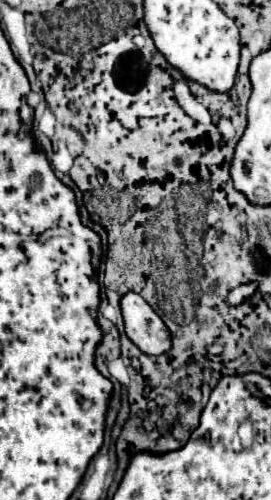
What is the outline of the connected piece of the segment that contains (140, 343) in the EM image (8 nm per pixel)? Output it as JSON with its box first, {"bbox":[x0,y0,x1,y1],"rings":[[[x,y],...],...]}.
{"bbox":[121,293,171,355],"rings":[[[127,293],[121,299],[127,337],[147,355],[163,355],[171,349],[171,333],[163,319],[137,293]]]}

